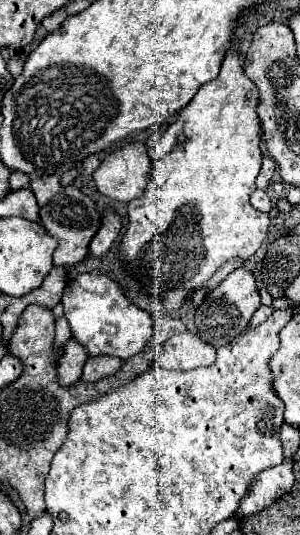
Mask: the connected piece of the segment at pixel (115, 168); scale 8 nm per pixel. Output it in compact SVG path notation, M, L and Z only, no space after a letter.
M136 141L106 155L92 177L102 195L128 203L148 187L150 167L146 143Z

